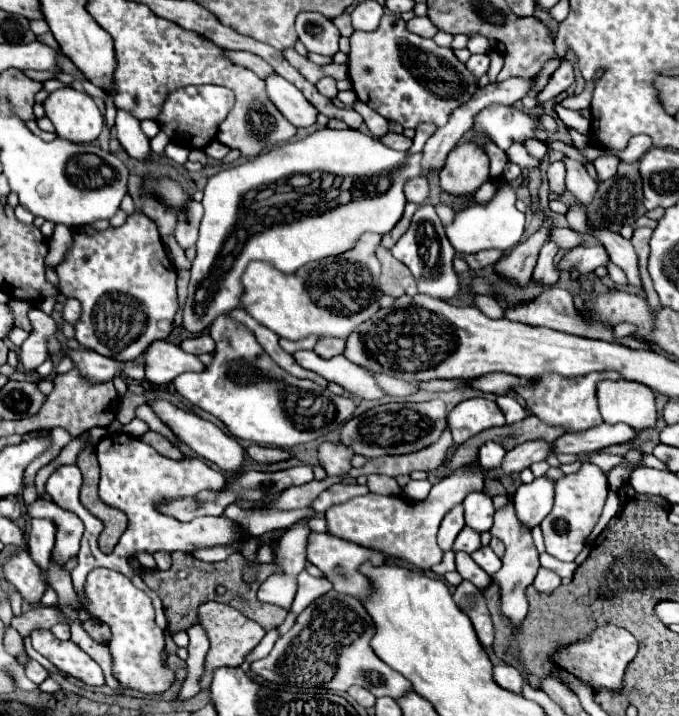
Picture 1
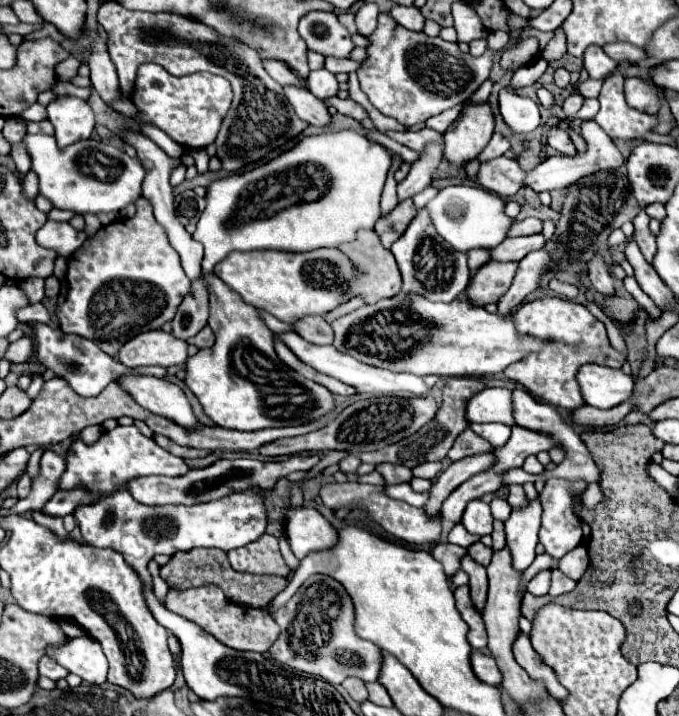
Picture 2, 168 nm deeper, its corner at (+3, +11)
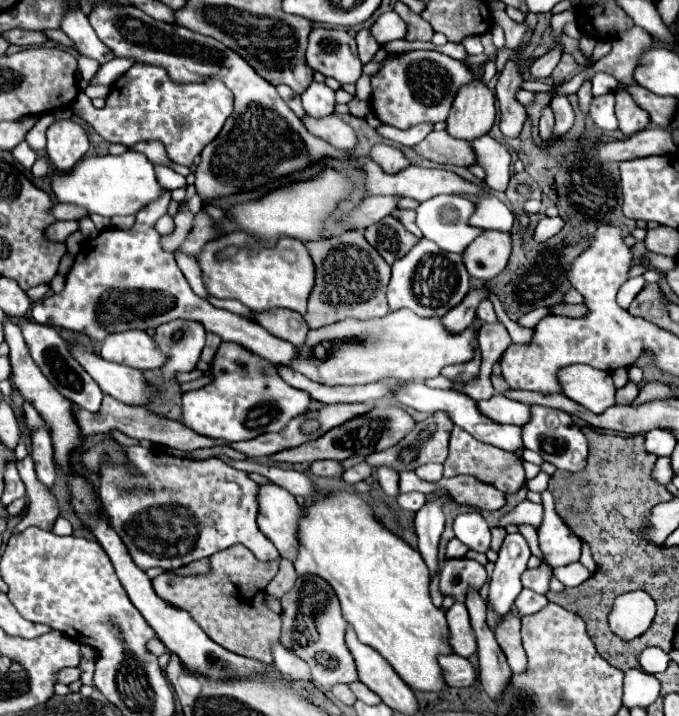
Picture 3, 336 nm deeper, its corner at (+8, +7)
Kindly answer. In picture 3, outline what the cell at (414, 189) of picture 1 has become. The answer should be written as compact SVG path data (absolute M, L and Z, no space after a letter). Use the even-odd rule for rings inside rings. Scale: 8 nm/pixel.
M378 144L380 148L376 148L372 152L372 160L388 174L396 174L400 170L404 170L406 166L410 166L410 162L402 156L402 152L398 148L386 146L386 144Z

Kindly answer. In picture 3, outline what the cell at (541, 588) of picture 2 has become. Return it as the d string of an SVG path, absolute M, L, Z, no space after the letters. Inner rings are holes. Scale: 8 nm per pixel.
M524 588L524 590L520 592L520 596L516 598L516 606L518 606L518 610L520 610L522 616L534 614L534 612L542 610L546 604L548 604L548 598L546 598L544 594L532 592L532 590L528 590L528 588Z

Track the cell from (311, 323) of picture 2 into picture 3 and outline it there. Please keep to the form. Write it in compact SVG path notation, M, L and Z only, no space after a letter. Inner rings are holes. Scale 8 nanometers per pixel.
M270 310L270 312L256 312L256 322L264 326L270 334L288 340L296 346L304 344L306 334L308 334L308 324L302 314L298 312L288 312L288 310Z

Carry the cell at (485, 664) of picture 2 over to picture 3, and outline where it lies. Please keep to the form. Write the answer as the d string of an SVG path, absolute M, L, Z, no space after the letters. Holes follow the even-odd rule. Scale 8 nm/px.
M450 654L450 656L440 656L438 662L444 670L444 678L446 678L448 686L460 688L460 686L472 686L474 684L476 670L468 658Z

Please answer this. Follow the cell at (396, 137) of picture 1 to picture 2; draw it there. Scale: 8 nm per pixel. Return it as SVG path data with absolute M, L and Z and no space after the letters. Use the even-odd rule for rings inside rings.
M421 128L421 130L407 130L407 132L387 132L389 138L397 140L399 144L405 144L407 148L411 150L421 150L425 148L427 144L431 142L437 142L437 144L443 144L443 138L439 132L431 130L431 128Z

